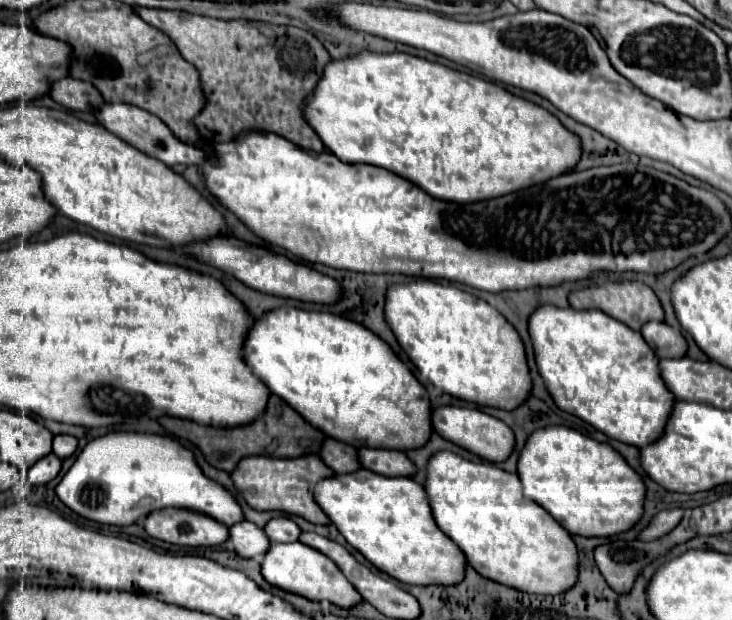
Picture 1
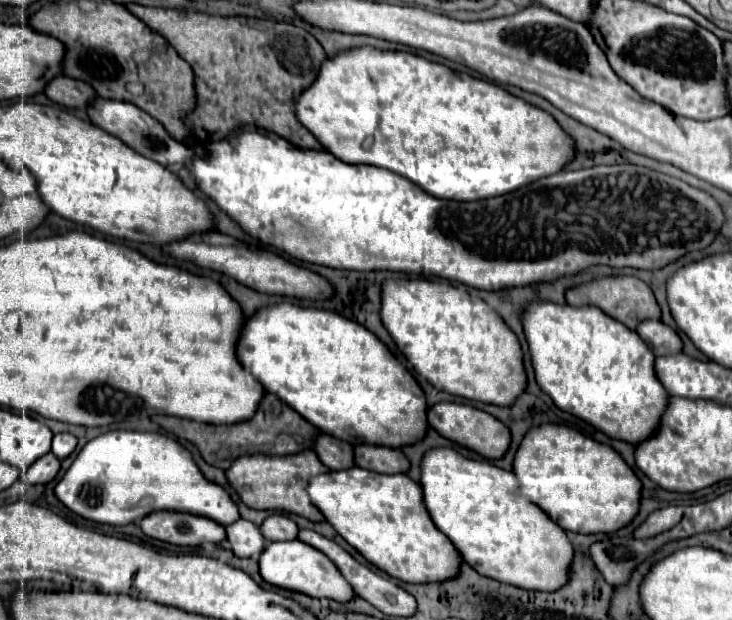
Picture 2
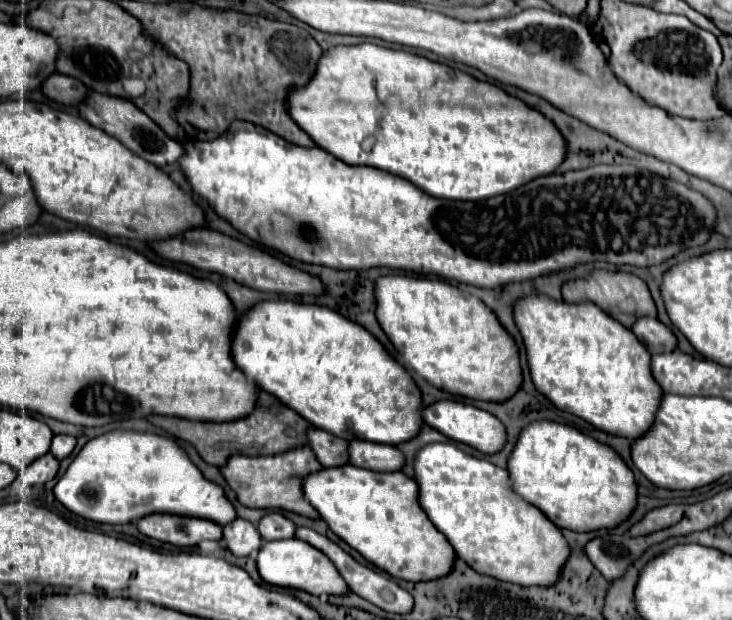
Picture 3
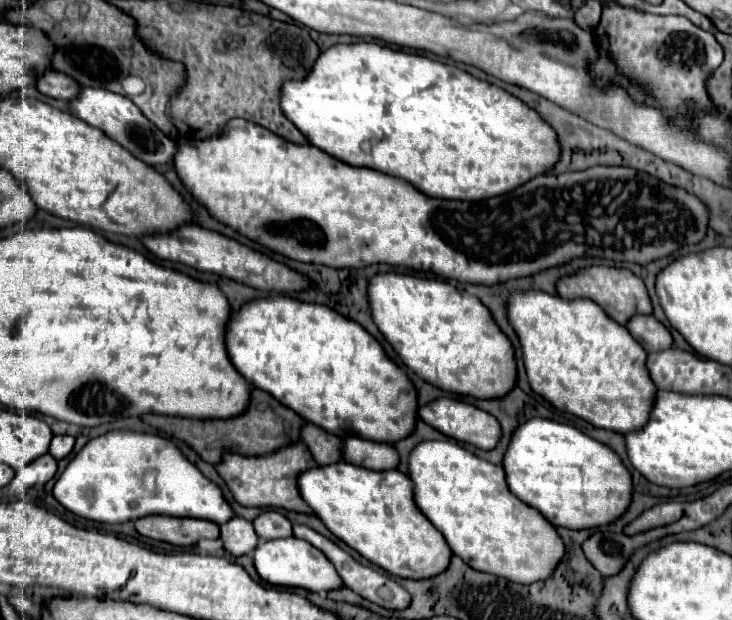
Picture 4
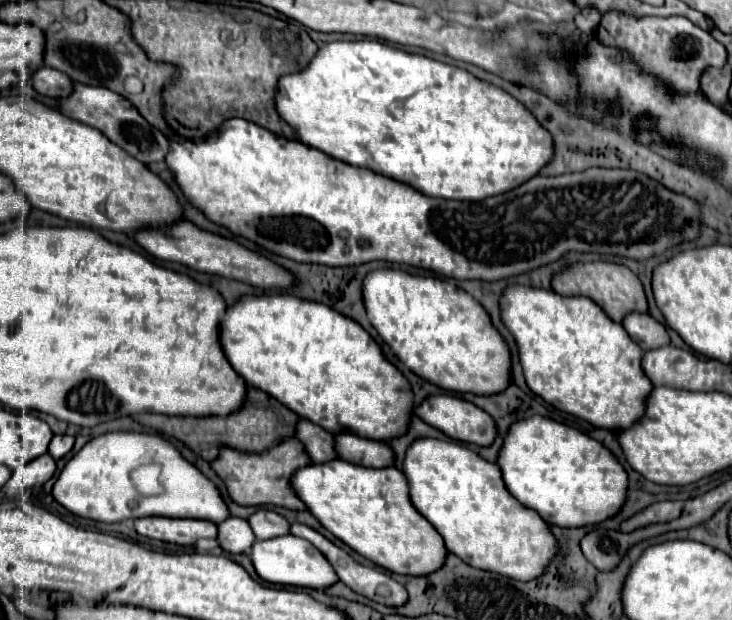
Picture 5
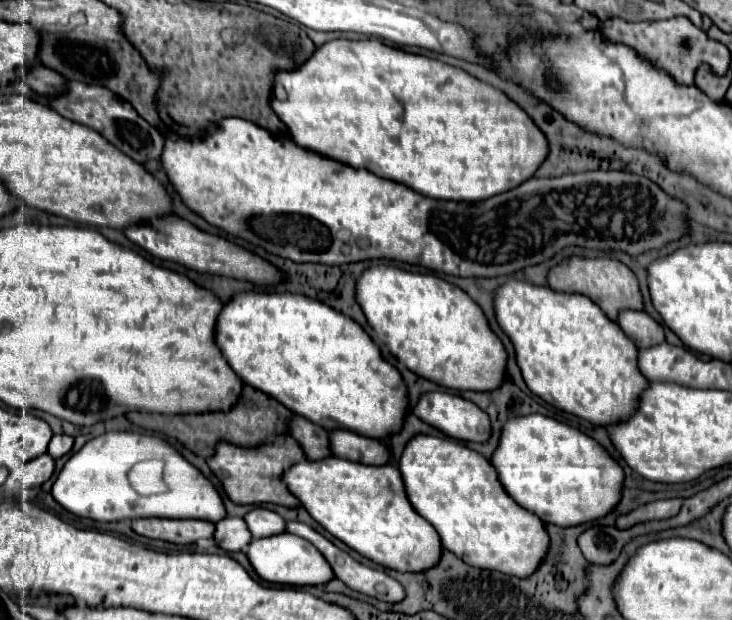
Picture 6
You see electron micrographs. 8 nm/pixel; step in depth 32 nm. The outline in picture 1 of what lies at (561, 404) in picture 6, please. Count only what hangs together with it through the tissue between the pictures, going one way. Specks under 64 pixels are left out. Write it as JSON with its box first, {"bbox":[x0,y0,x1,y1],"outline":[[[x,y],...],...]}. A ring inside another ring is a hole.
{"bbox":[530,306,676,448],"outline":[[[542,306],[530,316],[530,336],[540,376],[560,410],[570,412],[606,436],[636,448],[642,448],[648,440],[660,440],[660,436],[664,436],[668,412],[672,412],[672,400],[676,400],[676,396],[666,388],[660,376],[660,358],[644,342],[640,332],[600,310],[580,312],[572,308],[560,310],[554,306]]]}

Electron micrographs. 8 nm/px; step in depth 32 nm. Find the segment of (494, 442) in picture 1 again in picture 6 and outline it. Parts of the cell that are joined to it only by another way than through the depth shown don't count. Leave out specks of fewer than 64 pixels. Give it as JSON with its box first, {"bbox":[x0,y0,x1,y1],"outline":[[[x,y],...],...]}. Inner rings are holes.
{"bbox":[414,392,492,442],"outline":[[[428,392],[420,398],[418,406],[414,408],[414,414],[424,420],[426,424],[438,428],[440,432],[444,432],[446,436],[454,438],[454,440],[464,440],[464,442],[488,442],[492,436],[492,428],[490,428],[490,420],[488,414],[484,410],[480,410],[476,404],[472,404],[470,400],[464,400],[456,394],[448,394],[448,392]]]}

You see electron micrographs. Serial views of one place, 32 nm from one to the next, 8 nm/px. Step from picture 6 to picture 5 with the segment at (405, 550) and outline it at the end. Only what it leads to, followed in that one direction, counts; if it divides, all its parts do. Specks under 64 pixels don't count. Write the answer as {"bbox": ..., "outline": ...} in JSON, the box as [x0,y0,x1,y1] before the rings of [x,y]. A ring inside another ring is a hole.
{"bbox":[292,460,448,576],"outline":[[[332,460],[328,464],[312,464],[306,468],[298,468],[292,476],[292,486],[308,510],[320,520],[320,524],[330,530],[338,540],[346,546],[356,550],[360,556],[368,558],[370,562],[406,576],[424,576],[428,572],[436,572],[440,564],[444,564],[444,556],[448,550],[444,546],[442,536],[436,532],[434,526],[414,508],[408,496],[408,482],[406,476],[398,468],[364,468],[350,464],[346,460]]]}

